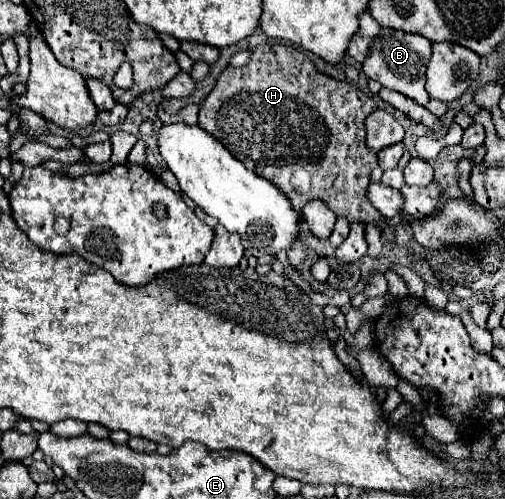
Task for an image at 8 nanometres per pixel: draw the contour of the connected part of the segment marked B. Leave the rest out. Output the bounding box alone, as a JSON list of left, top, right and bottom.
[362,28,430,106]

